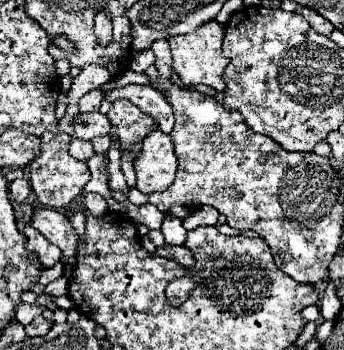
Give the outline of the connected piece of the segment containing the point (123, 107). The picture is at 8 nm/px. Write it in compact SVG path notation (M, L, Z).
M115 100L107 118L117 130L121 150L131 150L133 156L137 156L141 140L147 136L147 132L151 132L151 128L157 128L155 120L137 110L137 106L133 106L129 100Z

